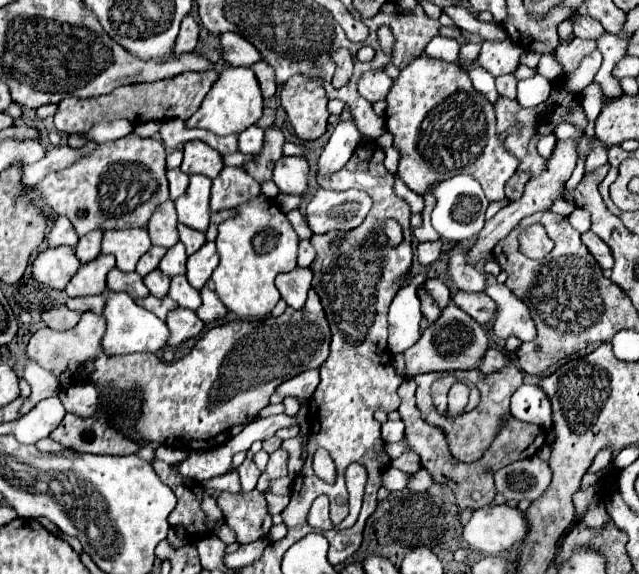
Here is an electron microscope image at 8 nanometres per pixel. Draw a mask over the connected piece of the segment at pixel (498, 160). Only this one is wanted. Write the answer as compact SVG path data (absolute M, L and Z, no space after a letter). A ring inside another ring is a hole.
M422 52L392 80L386 100L386 128L394 134L394 146L402 154L398 176L412 192L424 196L432 184L468 172L480 182L488 200L504 198L504 186L520 162L504 148L504 134L496 132L494 110L486 110L486 98L472 88L466 72Z

